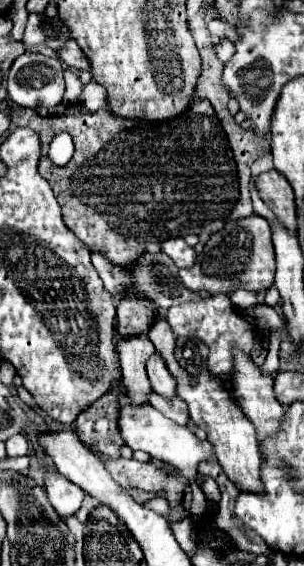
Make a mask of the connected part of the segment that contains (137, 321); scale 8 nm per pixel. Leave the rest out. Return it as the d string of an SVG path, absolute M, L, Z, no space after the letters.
M121 296L117 304L119 336L141 336L153 326L157 306L153 300L141 300L141 296Z

